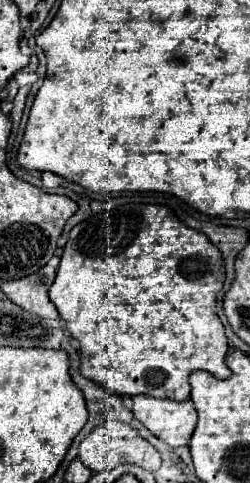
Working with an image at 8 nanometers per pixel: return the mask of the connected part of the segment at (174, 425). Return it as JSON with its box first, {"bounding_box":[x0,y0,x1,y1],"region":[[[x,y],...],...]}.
{"bounding_box":[132,396,196,446],"region":[[[148,396],[132,398],[134,418],[142,422],[156,438],[170,446],[188,446],[196,426],[196,410],[192,400],[174,402]]]}

